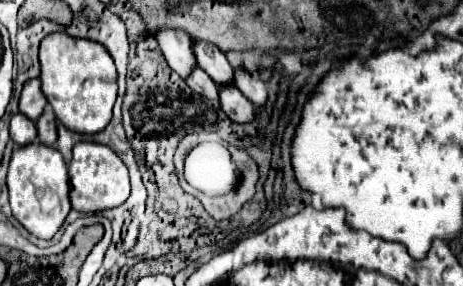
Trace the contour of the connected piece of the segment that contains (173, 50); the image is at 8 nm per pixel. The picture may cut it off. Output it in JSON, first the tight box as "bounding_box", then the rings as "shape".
{"bounding_box":[155,30,197,78],"shape":[[[157,30],[155,38],[169,66],[181,78],[187,78],[193,72],[193,68],[197,66],[197,60],[193,60],[191,38],[183,30]]]}

